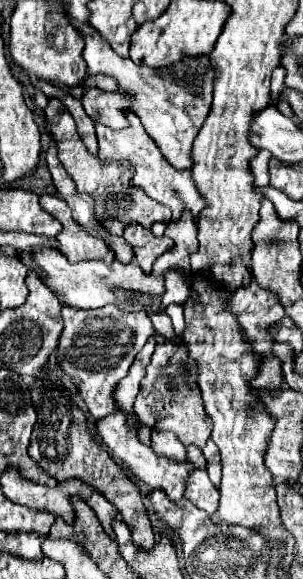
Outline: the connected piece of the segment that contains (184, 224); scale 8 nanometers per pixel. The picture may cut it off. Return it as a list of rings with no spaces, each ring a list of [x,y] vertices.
[[[188,210],[182,214],[180,220],[177,222],[170,221],[167,224],[164,235],[174,241],[174,248],[178,248],[178,254],[184,256],[184,250],[190,252],[190,254],[194,252],[194,240],[196,241],[196,246],[198,246],[197,226],[196,222],[192,221],[192,215]]]

